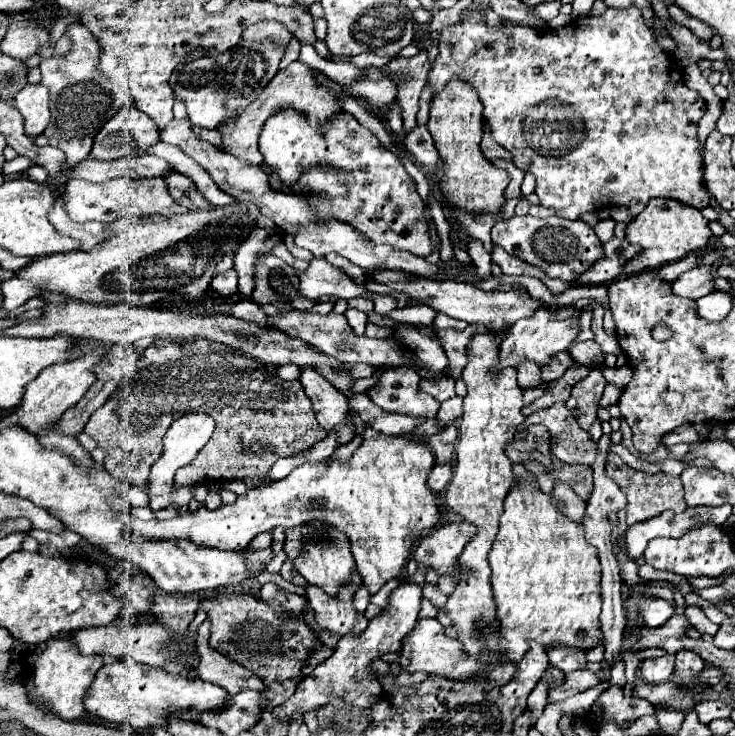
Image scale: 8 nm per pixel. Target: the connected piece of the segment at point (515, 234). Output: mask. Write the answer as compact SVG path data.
M513 216L509 220L497 220L491 228L491 240L495 246L501 246L511 256L525 260L531 266L541 268L551 278L561 278L563 282L573 282L581 272L593 266L603 252L603 244L597 240L591 226L581 220L565 220L559 216L549 218L531 218L531 216Z

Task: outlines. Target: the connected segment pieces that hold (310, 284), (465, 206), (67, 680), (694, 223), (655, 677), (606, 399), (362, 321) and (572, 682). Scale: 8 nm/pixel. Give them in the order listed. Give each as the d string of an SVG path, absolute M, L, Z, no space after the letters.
M313 258L307 270L299 274L301 292L305 298L321 298L321 296L337 296L337 298L365 298L367 286L357 284L351 276L347 276L341 268L331 266L325 258Z
M451 80L431 100L431 118L427 128L435 140L435 148L443 160L443 184L441 192L445 200L467 214L493 214L499 216L505 206L505 188L509 176L503 168L493 166L481 152L483 140L483 104L477 92L463 80Z
M49 640L35 658L35 698L43 702L61 720L77 720L85 712L83 698L101 664L101 656L83 656L81 652L77 652L77 644L73 644L73 640Z
M669 198L649 200L645 210L641 214L637 214L637 218L633 218L627 224L625 234L627 234L625 238L631 244L643 246L643 252L639 256L635 256L633 260L629 260L629 264L625 266L627 274L655 270L655 268L661 268L669 262L681 260L691 252L703 250L711 238L709 220L701 214L701 210L697 210L693 206L685 206L679 200L669 200Z
M665 654L661 658L649 658L645 662L641 662L641 676L647 680L647 682L653 682L653 684L663 684L663 682L669 682L671 676L673 676L673 666L675 666L675 656L671 654Z
M609 382L609 384L605 386L605 392L603 392L603 396L601 396L601 400L599 400L599 408L609 408L609 406L613 406L613 404L617 404L617 400L619 400L619 396L621 396L621 388Z
M349 308L347 312L345 312L345 316L347 316L347 320L349 320L349 326L361 336L363 332L365 332L365 324L367 324L367 314L365 312L361 312L361 310L353 310L353 308Z
M583 670L583 672L571 672L567 674L567 680L565 684L559 686L559 692L551 690L549 694L549 702L559 702L559 700L565 700L565 698L571 698L579 692L585 692L587 688L593 688L601 684L601 678L589 670Z

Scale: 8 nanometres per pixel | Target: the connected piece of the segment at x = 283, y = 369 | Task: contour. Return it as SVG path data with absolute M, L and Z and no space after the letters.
M285 364L277 366L277 375L283 380L298 380L301 370L295 364Z

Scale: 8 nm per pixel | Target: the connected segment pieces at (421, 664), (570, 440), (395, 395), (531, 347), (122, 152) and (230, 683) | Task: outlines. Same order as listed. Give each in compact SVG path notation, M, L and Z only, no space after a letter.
M427 618L427 620L419 620L417 628L413 628L401 646L401 662L403 670L407 670L409 674L415 672L425 672L425 674L433 674L435 678L447 678L453 682L473 682L473 680L483 680L485 682L485 692L493 690L493 688L501 688L505 686L505 682L513 680L517 668L511 662L493 662L493 664L485 664L479 662L477 658L469 658L465 654L465 646L461 646L461 640L457 638L449 638L443 630L443 626L435 620L435 618Z
M557 402L551 408L537 410L525 418L521 430L543 424L551 436L551 454L565 464L587 464L591 466L597 456L597 444L591 442L589 434L577 424L575 416Z
M409 364L399 366L399 368L373 366L373 376L377 376L377 384L369 388L367 396L385 412L401 412L405 416L421 416L421 418L435 418L437 416L439 402L431 394L425 394L419 388L421 376L417 376L417 372L413 372L413 368L409 368Z
M537 310L533 318L525 318L521 320L521 324L515 322L515 326L509 330L509 334L505 336L505 340L499 346L499 364L491 370L491 376L495 376L501 368L513 366L517 368L523 360L533 360L539 366L545 366L549 362L549 358L553 358L557 352L563 352L579 334L579 316L575 316L573 320L553 320L549 316L547 310Z
M135 104L121 108L95 136L89 158L115 160L123 156L143 156L159 142L157 124Z
M203 622L197 630L195 648L197 648L199 658L201 658L197 674L201 680L213 682L213 684L225 688L229 694L237 694L243 688L243 680L251 678L253 674L239 664L231 664L229 658L225 658L217 650L213 650L207 642L209 630L211 630L209 622Z

